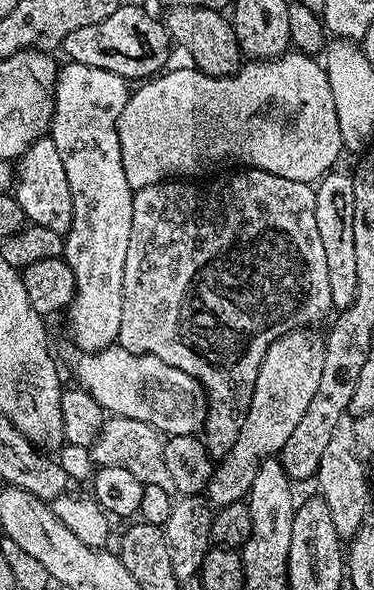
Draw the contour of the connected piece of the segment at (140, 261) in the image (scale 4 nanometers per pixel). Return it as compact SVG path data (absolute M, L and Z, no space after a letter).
M73 62L63 63L59 67L58 78L54 81L54 113L50 119L48 135L52 142L56 142L60 162L64 162L64 174L68 176L68 190L72 192L72 222L70 231L64 236L64 259L72 270L72 278L76 278L76 286L64 312L66 324L70 327L70 340L79 348L79 353L98 352L101 348L111 347L116 341L119 347L129 353L144 353L160 358L166 365L184 370L189 376L200 381L206 391L208 405L204 443L211 457L221 458L237 438L242 421L246 418L252 390L256 386L256 374L260 370L260 362L264 362L264 354L268 354L268 346L272 346L272 342L276 342L284 334L303 326L314 326L317 320L325 318L326 311L334 308L332 290L328 290L328 265L324 258L324 242L320 242L320 230L316 230L314 188L304 182L292 182L292 178L280 178L280 174L242 168L231 171L234 173L227 180L208 182L204 186L198 185L198 182L173 180L162 181L135 191L128 186L128 178L124 175L118 133L118 119L131 91L128 81L120 74L112 74L112 70L100 70L96 66Z

